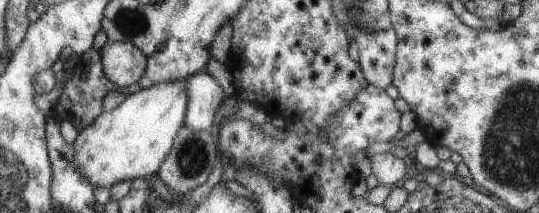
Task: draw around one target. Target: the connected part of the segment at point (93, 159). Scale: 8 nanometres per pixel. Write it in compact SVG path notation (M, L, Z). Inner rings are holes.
M187 80L163 83L130 94L117 108L100 113L97 121L78 133L73 144L81 171L100 188L158 174L185 125L188 109Z

